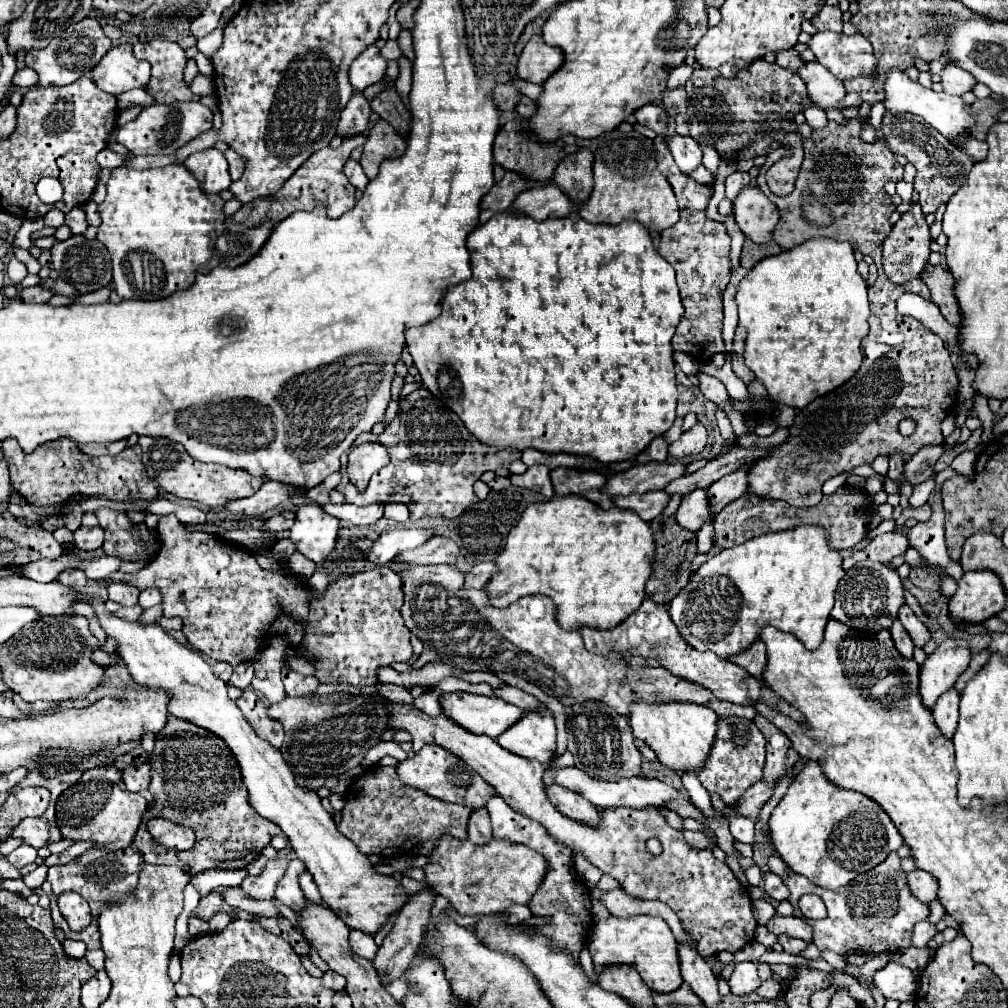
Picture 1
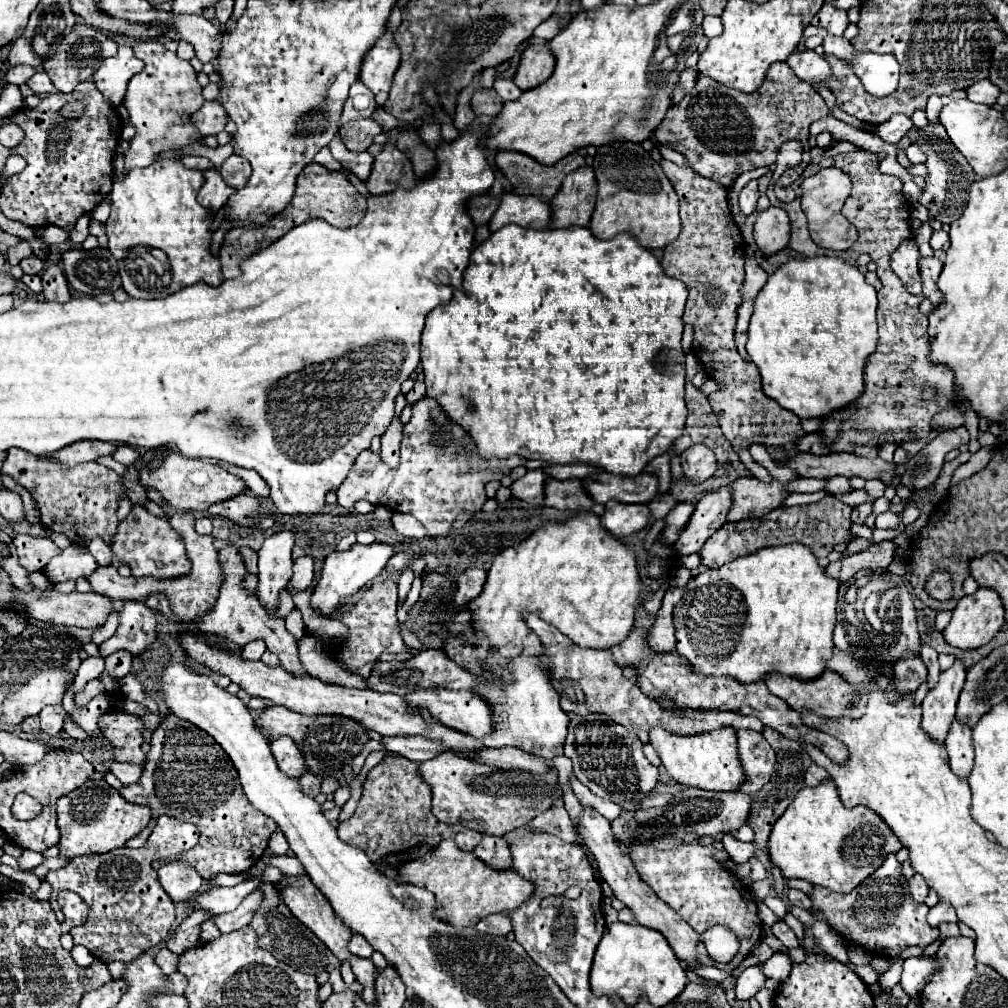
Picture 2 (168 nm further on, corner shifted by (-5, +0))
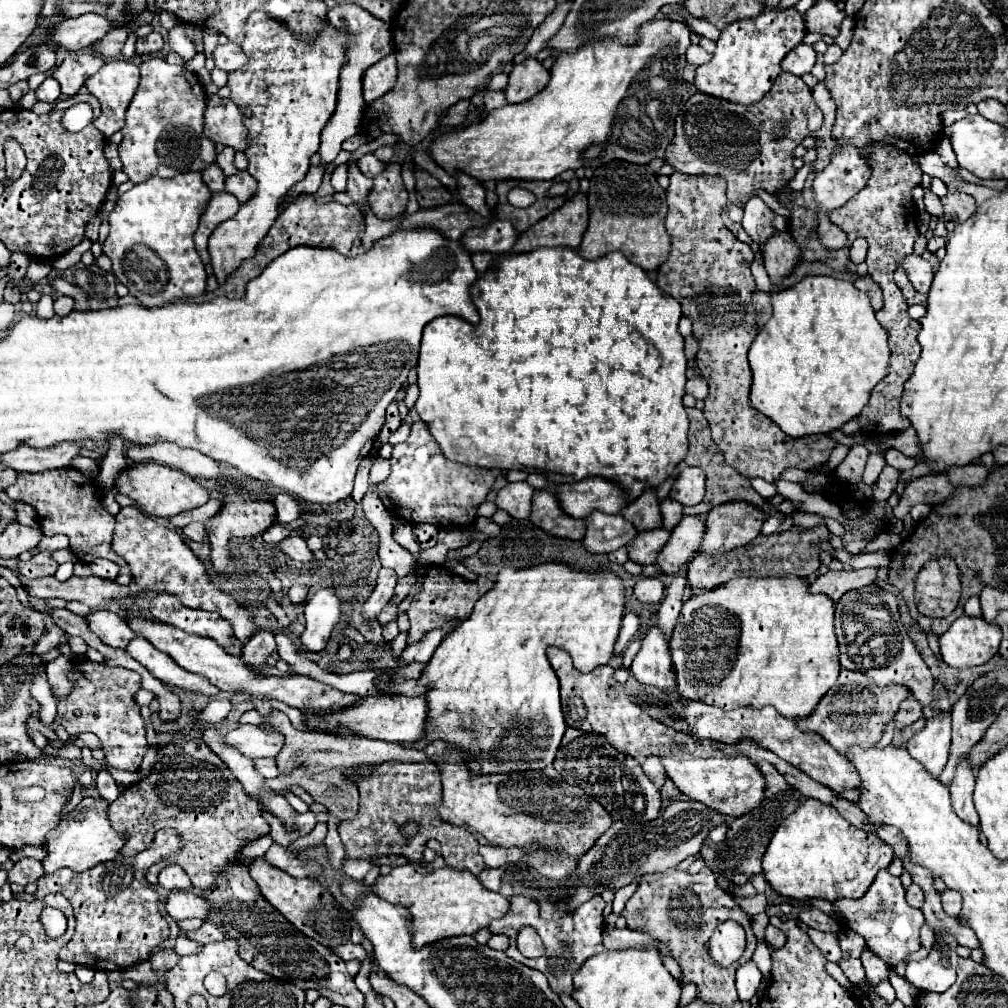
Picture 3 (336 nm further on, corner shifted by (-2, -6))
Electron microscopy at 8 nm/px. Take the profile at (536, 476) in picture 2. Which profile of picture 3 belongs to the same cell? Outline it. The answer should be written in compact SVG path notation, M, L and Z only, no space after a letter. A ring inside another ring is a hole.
M515 482L515 484L507 484L503 490L499 490L495 504L497 508L505 510L509 516L523 520L529 516L531 512L531 496L533 496L533 488L527 482Z

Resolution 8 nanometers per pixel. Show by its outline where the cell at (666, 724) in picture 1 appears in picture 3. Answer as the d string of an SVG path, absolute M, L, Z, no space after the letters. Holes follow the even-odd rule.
M747 756L735 758L691 758L691 760L673 760L661 758L667 776L675 782L675 786L689 796L691 800L703 802L707 808L721 812L723 816L739 818L747 814L751 808L759 806L765 798L765 780L759 774L757 764L753 764Z

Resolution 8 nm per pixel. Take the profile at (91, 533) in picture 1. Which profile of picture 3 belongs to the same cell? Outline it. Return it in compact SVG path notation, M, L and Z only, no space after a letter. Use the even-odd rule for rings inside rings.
M103 558L95 560L95 562L91 564L91 570L93 570L93 576L103 578L103 580L115 580L115 578L119 576L119 566L117 566L115 562L103 560Z

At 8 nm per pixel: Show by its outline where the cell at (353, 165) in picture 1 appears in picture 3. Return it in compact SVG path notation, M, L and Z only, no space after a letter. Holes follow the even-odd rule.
M365 154L361 160L359 160L359 170L367 176L367 178L375 178L379 172L383 172L383 166L385 162L381 162L377 156L373 154Z

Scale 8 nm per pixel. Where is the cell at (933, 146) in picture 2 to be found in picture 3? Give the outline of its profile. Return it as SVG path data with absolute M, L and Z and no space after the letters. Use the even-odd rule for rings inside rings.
M949 194L945 198L941 198L943 208L945 208L945 226L947 232L951 234L955 230L957 224L969 220L975 214L975 200L969 194Z

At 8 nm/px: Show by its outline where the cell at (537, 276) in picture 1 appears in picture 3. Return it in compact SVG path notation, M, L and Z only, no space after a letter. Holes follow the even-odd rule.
M539 248L529 254L507 254L499 256L497 270L489 270L479 276L471 288L473 302L479 310L481 322L477 326L457 316L439 316L431 320L423 330L421 352L419 352L419 398L415 410L423 422L427 422L431 436L439 444L443 456L449 460L497 470L537 470L553 484L579 482L583 476L601 476L623 488L627 502L633 502L643 494L643 488L657 488L663 484L679 462L687 456L687 430L689 420L683 406L685 394L685 370L687 358L683 352L683 336L677 330L681 318L679 300L661 292L655 282L649 280L643 268L631 264L621 252L611 252L599 260L583 260L571 248Z

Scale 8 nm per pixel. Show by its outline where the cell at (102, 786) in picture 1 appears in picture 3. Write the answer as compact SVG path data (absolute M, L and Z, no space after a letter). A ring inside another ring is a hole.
M83 798L77 808L63 816L59 826L47 834L47 858L43 860L45 874L51 874L59 868L71 868L73 872L85 872L95 864L113 860L117 852L123 848L125 840L117 834L107 818L107 802L101 798Z

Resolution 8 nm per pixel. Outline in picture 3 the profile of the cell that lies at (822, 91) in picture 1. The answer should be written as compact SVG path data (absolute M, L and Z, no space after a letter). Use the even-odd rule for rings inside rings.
M799 44L797 48L793 48L789 52L787 58L783 58L781 62L781 68L785 72L791 72L795 76L803 76L805 72L811 72L813 64L815 64L815 58L817 58L817 52L813 50L813 46L807 46L807 44Z

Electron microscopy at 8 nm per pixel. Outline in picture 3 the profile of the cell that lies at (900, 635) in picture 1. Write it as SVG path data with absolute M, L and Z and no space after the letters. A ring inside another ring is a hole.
M911 694L899 708L899 712L895 714L895 736L893 736L893 744L899 744L899 748L905 748L905 740L903 740L903 728L907 728L909 724L913 724L915 720L919 720L923 716L923 710L919 706L919 702L915 700L915 696Z

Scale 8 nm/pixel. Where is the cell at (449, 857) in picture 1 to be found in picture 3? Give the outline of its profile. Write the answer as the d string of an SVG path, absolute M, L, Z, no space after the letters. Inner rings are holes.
M405 864L393 868L387 876L379 876L371 886L373 894L389 904L403 904L411 912L413 922L413 948L419 950L441 938L475 936L477 930L487 928L493 920L503 918L509 910L509 900L501 894L489 892L471 872L457 872L453 868L439 868L435 872L423 872L417 864Z

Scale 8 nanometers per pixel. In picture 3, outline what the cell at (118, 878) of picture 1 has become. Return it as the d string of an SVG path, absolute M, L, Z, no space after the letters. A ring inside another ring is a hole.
M151 848L137 854L135 858L125 858L119 854L115 860L89 868L87 872L61 868L59 872L41 876L37 880L37 892L33 898L41 900L45 894L59 892L71 902L77 920L75 934L71 942L61 948L59 960L83 964L103 972L125 970L131 964L149 960L153 948L157 948L169 936L169 926L159 914L157 892L145 886L147 868L159 860L161 858Z

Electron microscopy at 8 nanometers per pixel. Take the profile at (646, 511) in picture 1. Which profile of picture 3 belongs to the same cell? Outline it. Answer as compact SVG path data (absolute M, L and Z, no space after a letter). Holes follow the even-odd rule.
M591 512L587 520L587 532L583 538L583 546L591 554L609 554L627 546L635 536L637 530L631 522L627 522L621 514L609 516L603 512Z

